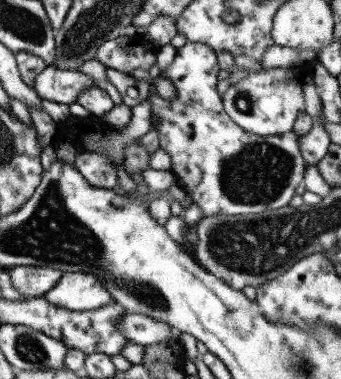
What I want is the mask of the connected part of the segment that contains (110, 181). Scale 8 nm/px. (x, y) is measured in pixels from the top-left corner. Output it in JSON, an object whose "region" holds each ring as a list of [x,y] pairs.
{"region":[[[78,152],[75,160],[75,167],[81,172],[83,178],[87,180],[87,184],[93,187],[99,187],[106,190],[119,190],[121,193],[124,193],[119,189],[119,182],[117,176],[117,167],[116,165],[107,158],[107,156],[101,153],[93,152]]]}

